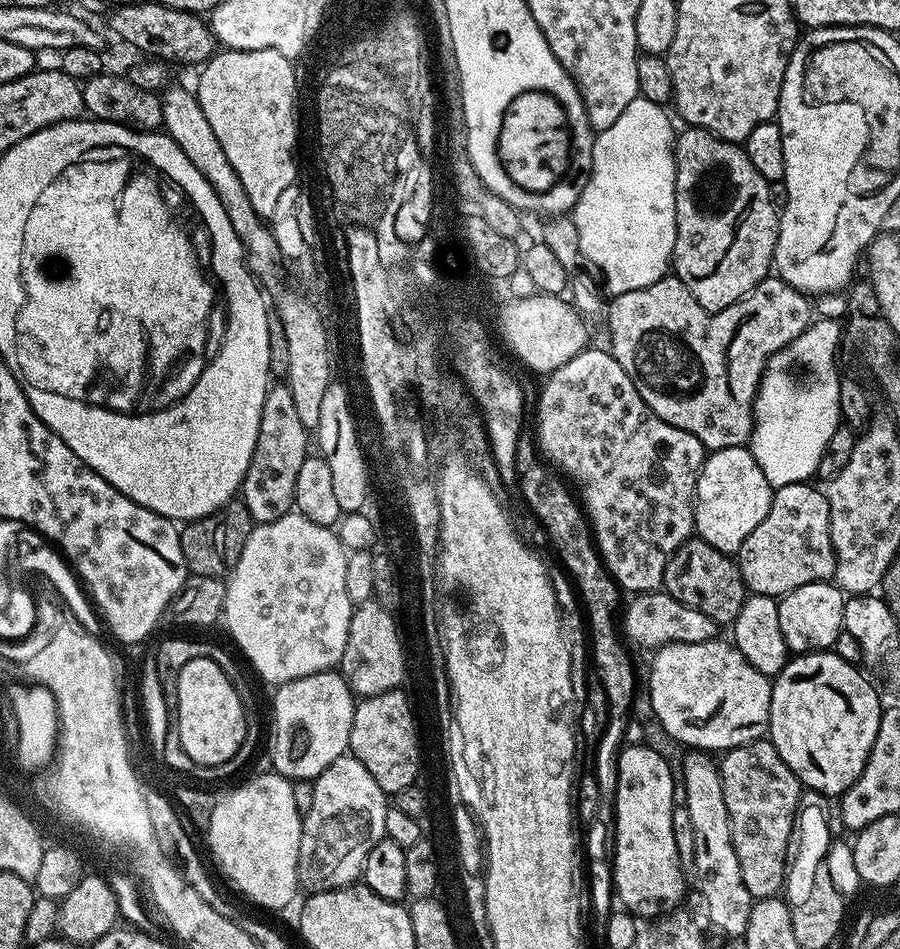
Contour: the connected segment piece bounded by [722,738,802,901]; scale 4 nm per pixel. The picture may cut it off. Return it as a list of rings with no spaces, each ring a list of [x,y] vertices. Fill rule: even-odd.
[[[767,738],[728,749],[723,753],[722,766],[730,766],[752,780],[750,808],[760,828],[732,830],[734,850],[737,851],[746,889],[752,895],[753,901],[765,900],[771,896],[779,897],[786,883],[786,861],[790,856],[788,843],[791,842],[792,836],[794,840],[794,825],[797,823],[798,809],[802,804],[800,780],[790,770],[790,766],[782,762],[778,750]]]

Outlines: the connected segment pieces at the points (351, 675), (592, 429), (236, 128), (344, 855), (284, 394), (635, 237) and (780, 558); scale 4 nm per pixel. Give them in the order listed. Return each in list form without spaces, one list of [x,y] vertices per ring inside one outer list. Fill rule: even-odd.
[[[375,598],[355,605],[342,661],[342,671],[357,697],[363,698],[383,692],[397,691],[403,685],[400,683],[406,680],[404,672],[409,671],[409,666],[399,648],[400,643],[396,641],[394,624],[394,618]]]
[[[589,346],[570,358],[570,362],[558,366],[558,370],[547,373],[545,380],[534,409],[539,451],[574,485],[592,526],[600,557],[621,589],[628,594],[663,589],[666,562],[694,532],[696,479],[704,465],[704,444],[694,434],[658,418],[611,351]]]
[[[220,50],[199,69],[200,81],[194,84],[198,102],[202,106],[202,114],[206,114],[206,122],[214,129],[218,142],[222,142],[222,150],[226,150],[226,158],[230,158],[230,166],[234,166],[234,174],[242,178],[242,186],[246,186],[246,195],[250,198],[250,206],[259,216],[271,218],[274,206],[278,206],[278,198],[291,184],[297,183],[298,172],[292,167],[292,91],[298,88],[298,81],[289,72],[288,64],[277,56],[277,50]]]
[[[345,754],[330,762],[326,770],[316,777],[312,788],[312,801],[303,813],[300,821],[300,882],[309,893],[329,892],[335,888],[344,888],[348,884],[357,883],[364,875],[364,863],[370,850],[382,839],[385,839],[386,816],[390,807],[389,797],[374,782],[370,770],[358,762],[358,758]]]
[[[273,383],[264,399],[258,442],[242,485],[242,502],[255,523],[276,521],[293,509],[298,470],[302,470],[302,462],[310,454],[308,440],[310,444],[309,429],[302,426],[302,418],[298,418],[294,407],[294,394],[290,394],[287,383]]]
[[[637,98],[618,114],[618,122],[596,132],[592,147],[592,173],[570,213],[577,226],[580,254],[604,275],[602,288],[609,297],[654,286],[669,275],[676,241],[676,149],[672,120],[661,105]]]
[[[811,483],[787,484],[775,489],[772,494],[770,514],[754,526],[754,534],[746,538],[744,547],[738,553],[740,572],[744,575],[744,583],[749,593],[757,596],[785,596],[790,590],[798,590],[798,586],[813,584],[819,580],[828,582],[836,574],[835,548],[831,544],[830,506],[825,493],[818,487],[811,488]]]

